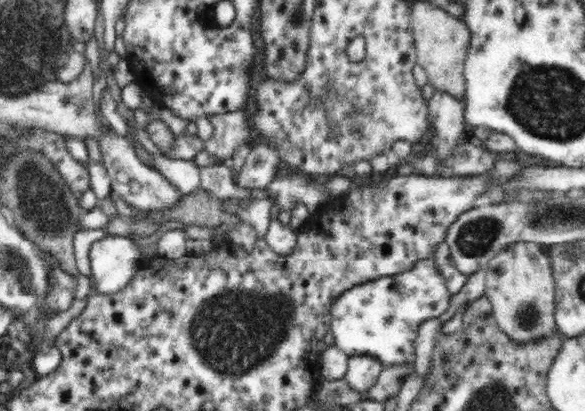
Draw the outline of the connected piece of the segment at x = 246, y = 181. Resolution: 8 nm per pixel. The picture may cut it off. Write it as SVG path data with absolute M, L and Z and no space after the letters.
M262 142L252 145L250 155L239 170L232 167L232 157L224 159L224 165L230 166L231 178L240 188L254 190L270 184L280 172L280 156L278 150Z

